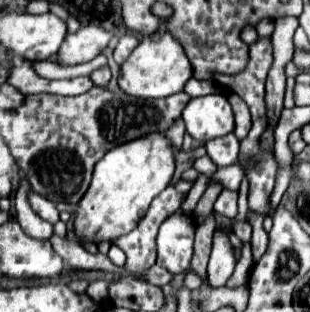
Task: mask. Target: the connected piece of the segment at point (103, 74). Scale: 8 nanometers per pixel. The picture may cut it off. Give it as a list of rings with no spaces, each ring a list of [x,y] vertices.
[[[106,65],[106,67],[100,67],[100,69],[96,69],[96,71],[90,75],[90,79],[94,81],[94,85],[98,85],[98,87],[104,87],[104,85],[110,81],[110,67]]]

